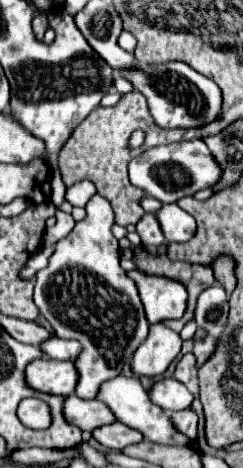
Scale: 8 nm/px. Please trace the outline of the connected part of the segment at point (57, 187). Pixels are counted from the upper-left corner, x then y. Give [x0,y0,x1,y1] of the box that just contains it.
[52,169,66,207]

